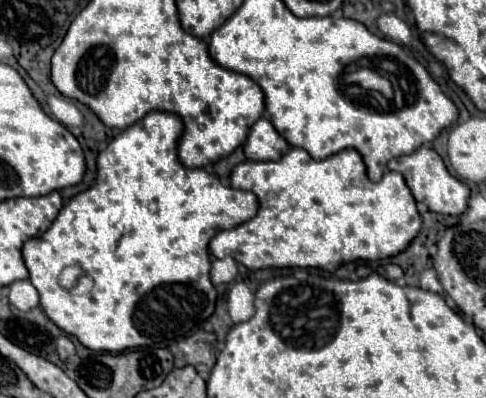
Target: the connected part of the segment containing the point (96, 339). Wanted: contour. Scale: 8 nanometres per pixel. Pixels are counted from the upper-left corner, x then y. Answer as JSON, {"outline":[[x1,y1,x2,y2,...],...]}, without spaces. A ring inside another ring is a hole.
{"outline":[[149,112,143,120,123,130,97,158,99,170,95,186,72,197,69,204,61,208,55,222,41,236,29,238,23,246,23,260,31,274,29,280,41,296,41,308,61,330,75,336,89,350,123,352,173,342,175,338,199,330,215,312,217,302,217,290,209,278,209,240,217,232,235,228,257,214,259,202,253,192,223,186,215,174,203,168,185,168,177,156,179,138,171,136,171,140,167,140,173,132,183,134,183,120,171,112,163,112,163,115],[67,266,81,266,89,274,83,275,75,287,84,292,83,296,65,290,65,280,61,280,59,274],[92,278,95,286,89,292]]}

